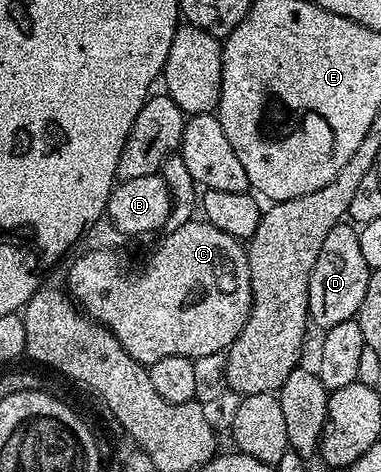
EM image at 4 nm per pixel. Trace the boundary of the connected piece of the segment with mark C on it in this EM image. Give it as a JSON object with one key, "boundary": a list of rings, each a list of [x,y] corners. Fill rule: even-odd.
{"boundary":[[[192,219],[170,230],[166,234],[168,236],[156,247],[151,253],[151,258],[147,261],[147,266],[140,271],[139,277],[135,273],[131,273],[127,269],[127,265],[118,257],[119,253],[114,249],[93,250],[87,249],[83,254],[72,263],[67,269],[67,285],[66,292],[72,301],[91,318],[92,321],[99,322],[119,340],[119,346],[129,355],[133,355],[133,359],[137,359],[141,364],[150,366],[157,363],[157,359],[165,359],[166,357],[190,357],[192,359],[200,359],[199,357],[211,357],[214,353],[222,354],[237,339],[237,335],[241,335],[241,331],[245,327],[245,323],[251,314],[251,280],[249,279],[249,263],[247,262],[247,250],[244,242],[233,235],[225,235],[225,231],[217,231],[217,227],[213,227],[207,221],[202,219]]]}

